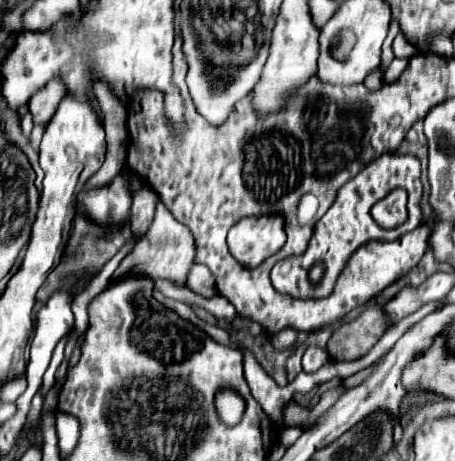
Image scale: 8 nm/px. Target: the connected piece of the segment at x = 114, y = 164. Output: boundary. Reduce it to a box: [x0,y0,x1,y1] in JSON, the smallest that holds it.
[87,81,127,187]

